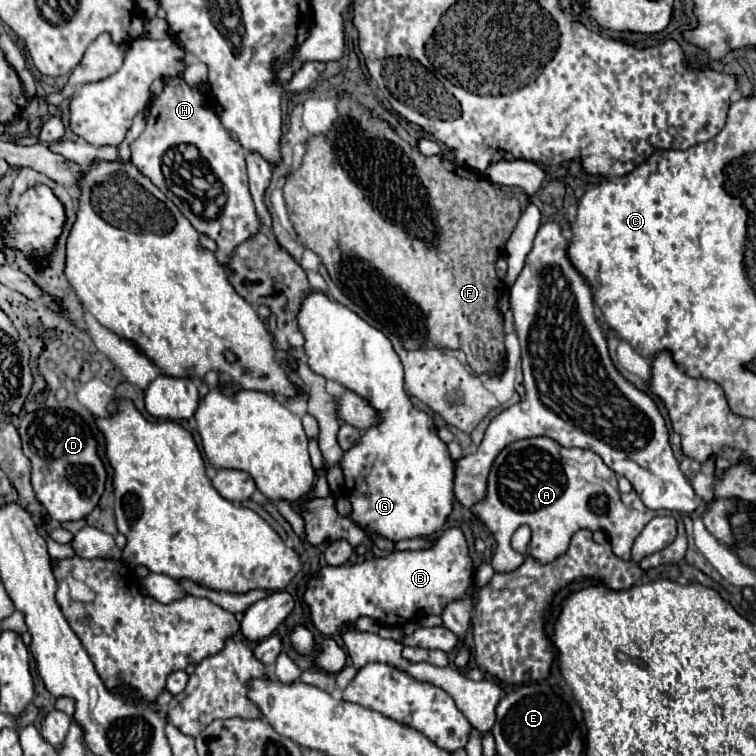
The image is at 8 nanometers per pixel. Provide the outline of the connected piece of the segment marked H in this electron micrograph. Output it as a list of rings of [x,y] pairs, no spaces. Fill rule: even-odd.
[[[170,78],[166,80],[166,88],[160,96],[156,96],[148,108],[148,126],[146,130],[130,144],[130,160],[136,164],[136,168],[148,176],[166,196],[172,200],[180,212],[192,222],[192,226],[200,232],[212,238],[218,244],[218,262],[222,266],[228,266],[228,256],[232,256],[232,248],[236,244],[244,244],[248,236],[254,236],[260,232],[256,208],[252,202],[252,196],[248,192],[248,176],[246,176],[246,150],[238,144],[236,138],[222,126],[218,114],[212,108],[212,102],[206,98],[202,90],[190,88],[182,78]],[[180,144],[196,146],[200,158],[210,166],[212,176],[220,182],[224,196],[174,196],[174,192],[166,186],[164,174],[162,174],[162,156]],[[194,198],[204,206],[218,204],[216,218],[204,218],[194,208]],[[222,220],[232,220],[232,226],[226,230]]]

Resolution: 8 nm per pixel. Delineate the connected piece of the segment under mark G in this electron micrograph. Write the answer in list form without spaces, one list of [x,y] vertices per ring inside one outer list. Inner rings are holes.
[[[312,292],[300,312],[298,312],[300,330],[306,338],[306,352],[308,352],[308,366],[314,374],[320,374],[328,380],[350,388],[364,400],[368,400],[378,414],[378,424],[368,428],[356,444],[344,452],[340,460],[340,468],[344,472],[344,490],[352,504],[350,520],[360,526],[366,534],[384,536],[392,542],[410,540],[410,538],[428,538],[442,530],[446,518],[454,510],[454,470],[456,464],[450,458],[446,442],[440,440],[436,432],[436,424],[432,416],[418,410],[408,392],[404,390],[404,372],[398,354],[392,348],[392,342],[368,322],[364,322],[358,314],[348,310],[346,306],[330,300],[322,292]]]

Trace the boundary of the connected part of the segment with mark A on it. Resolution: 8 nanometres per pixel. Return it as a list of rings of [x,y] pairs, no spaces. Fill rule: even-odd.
[[[526,438],[526,440],[514,442],[510,448],[504,448],[496,456],[496,460],[494,460],[494,464],[490,468],[486,496],[484,496],[484,500],[480,500],[480,502],[476,502],[472,506],[472,514],[480,522],[484,522],[488,526],[488,530],[492,532],[492,536],[496,538],[498,546],[496,546],[496,552],[494,552],[494,558],[492,558],[494,572],[514,572],[516,568],[520,568],[520,564],[524,564],[526,556],[532,556],[540,564],[550,564],[552,560],[558,560],[568,550],[568,544],[570,544],[572,536],[578,530],[582,530],[582,528],[592,530],[592,532],[604,530],[606,536],[608,536],[608,542],[612,544],[612,552],[616,552],[616,556],[620,556],[622,560],[628,560],[632,544],[638,538],[638,534],[642,532],[642,528],[652,518],[664,516],[664,514],[676,518],[676,522],[678,522],[678,536],[664,550],[644,558],[642,560],[642,568],[650,570],[650,568],[656,568],[656,566],[668,564],[668,562],[678,564],[678,562],[684,560],[684,554],[688,550],[688,542],[686,542],[686,534],[684,534],[684,522],[682,522],[682,516],[678,512],[656,512],[656,510],[650,510],[650,508],[644,506],[644,502],[638,498],[638,494],[634,490],[630,494],[620,494],[618,492],[616,474],[602,462],[602,458],[598,454],[594,454],[590,450],[578,450],[578,448],[564,450],[552,438]],[[522,524],[528,524],[532,528],[532,540],[530,540],[530,546],[528,546],[526,554],[520,554],[520,552],[516,552],[510,546],[512,534]]]

